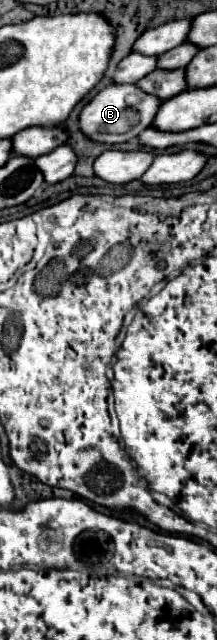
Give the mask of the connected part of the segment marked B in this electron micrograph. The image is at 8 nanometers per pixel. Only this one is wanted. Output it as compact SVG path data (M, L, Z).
M110 85L82 107L78 115L78 129L84 133L86 139L96 143L124 143L150 127L150 119L154 119L154 111L158 111L160 103L162 101L152 99L152 95L142 95L136 85Z

